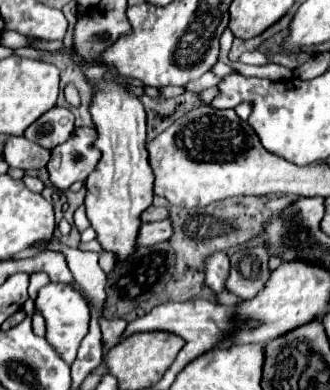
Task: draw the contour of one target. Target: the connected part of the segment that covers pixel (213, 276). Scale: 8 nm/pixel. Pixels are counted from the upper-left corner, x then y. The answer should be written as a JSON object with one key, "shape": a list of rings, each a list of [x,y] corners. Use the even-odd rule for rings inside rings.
{"shape":[[[217,251],[205,259],[205,285],[215,293],[223,291],[223,283],[229,275],[229,257],[225,251]]]}

